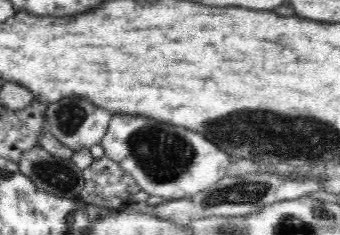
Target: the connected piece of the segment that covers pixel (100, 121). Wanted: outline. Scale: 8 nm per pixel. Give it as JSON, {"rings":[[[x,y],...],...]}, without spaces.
{"rings":[[[61,100],[46,107],[45,128],[74,152],[100,144],[107,133],[111,116],[105,110],[85,104],[85,100]]]}

